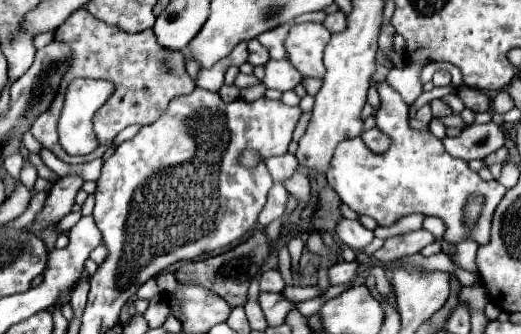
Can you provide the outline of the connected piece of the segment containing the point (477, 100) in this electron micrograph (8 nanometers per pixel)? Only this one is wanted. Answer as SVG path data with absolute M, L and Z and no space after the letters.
M461 85L459 89L457 89L457 97L465 103L465 107L467 109L471 109L471 111L489 111L489 99L487 99L487 95L483 93L483 91L479 91L479 89L473 89L473 87L465 87L465 85Z

